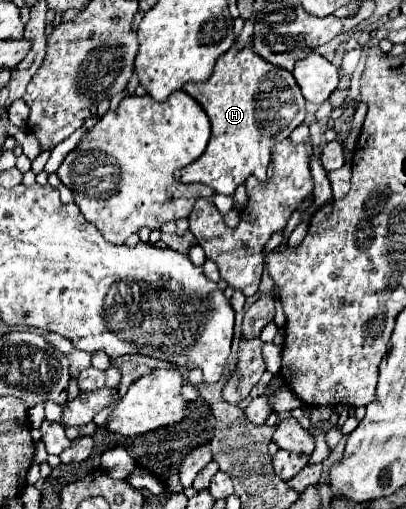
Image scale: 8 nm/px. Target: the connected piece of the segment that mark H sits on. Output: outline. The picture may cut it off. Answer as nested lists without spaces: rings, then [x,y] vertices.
[[[234,45],[228,53],[224,53],[224,57],[220,57],[216,61],[214,73],[208,81],[186,83],[182,89],[188,95],[192,95],[206,111],[206,115],[212,123],[212,137],[210,137],[210,143],[208,143],[204,155],[200,159],[196,159],[194,163],[176,171],[174,177],[180,183],[204,183],[204,185],[212,187],[214,193],[220,193],[220,195],[234,195],[236,187],[252,175],[258,181],[266,181],[266,169],[270,163],[272,147],[276,145],[276,141],[286,139],[306,117],[306,109],[304,109],[306,101],[304,101],[292,73],[284,71],[280,67],[272,67],[268,61],[260,59],[252,51],[252,45],[246,45],[246,49],[242,49],[242,51],[238,51]]]

